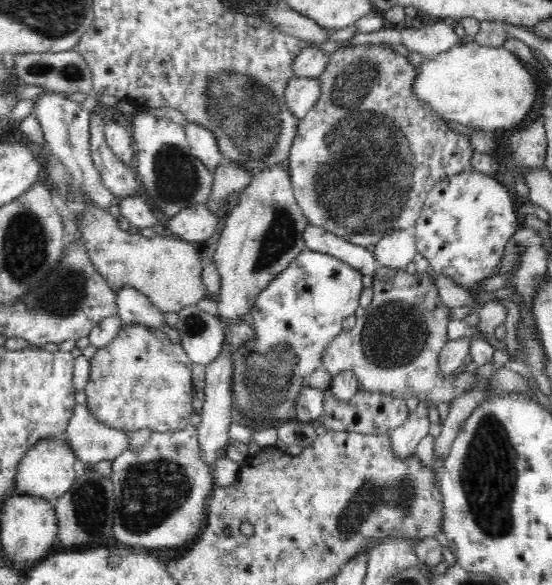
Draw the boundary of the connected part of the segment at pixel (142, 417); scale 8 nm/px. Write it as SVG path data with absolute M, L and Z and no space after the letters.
M124 324L118 336L108 346L99 348L89 361L91 375L85 389L86 408L99 422L125 432L149 429L152 434L182 430L191 423L195 393L193 373L196 367L183 346L168 339L162 329L154 330L143 324Z

